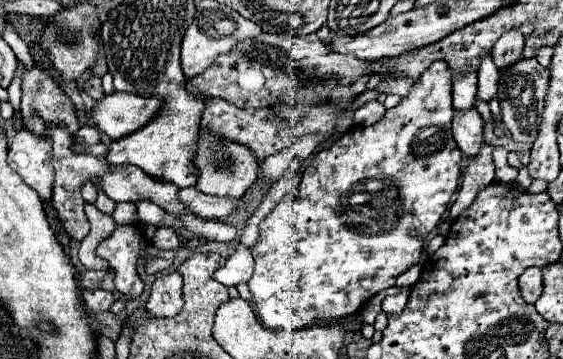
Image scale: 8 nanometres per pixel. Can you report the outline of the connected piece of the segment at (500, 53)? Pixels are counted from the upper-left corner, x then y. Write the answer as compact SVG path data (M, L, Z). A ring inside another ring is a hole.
M510 30L510 32L504 32L500 40L494 44L492 60L498 70L506 70L524 58L522 50L524 50L522 34L518 30Z

